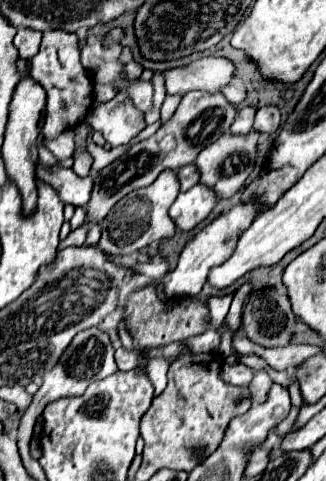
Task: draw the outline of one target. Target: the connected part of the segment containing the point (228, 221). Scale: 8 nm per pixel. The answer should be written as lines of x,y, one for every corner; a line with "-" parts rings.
239,202
229,212
217,216
213,222
203,226
185,244
185,248
183,248
183,252
179,256
177,268
169,274
169,278
165,282
165,296
169,300
173,300
173,298
189,298
189,296
199,294
203,284
207,282
207,272
211,272
211,268
223,264
223,260
227,260
227,256
231,256
231,252
235,252
235,240
239,240
239,236
249,228
251,220
255,220
255,216
259,212
261,210
259,210
257,202

